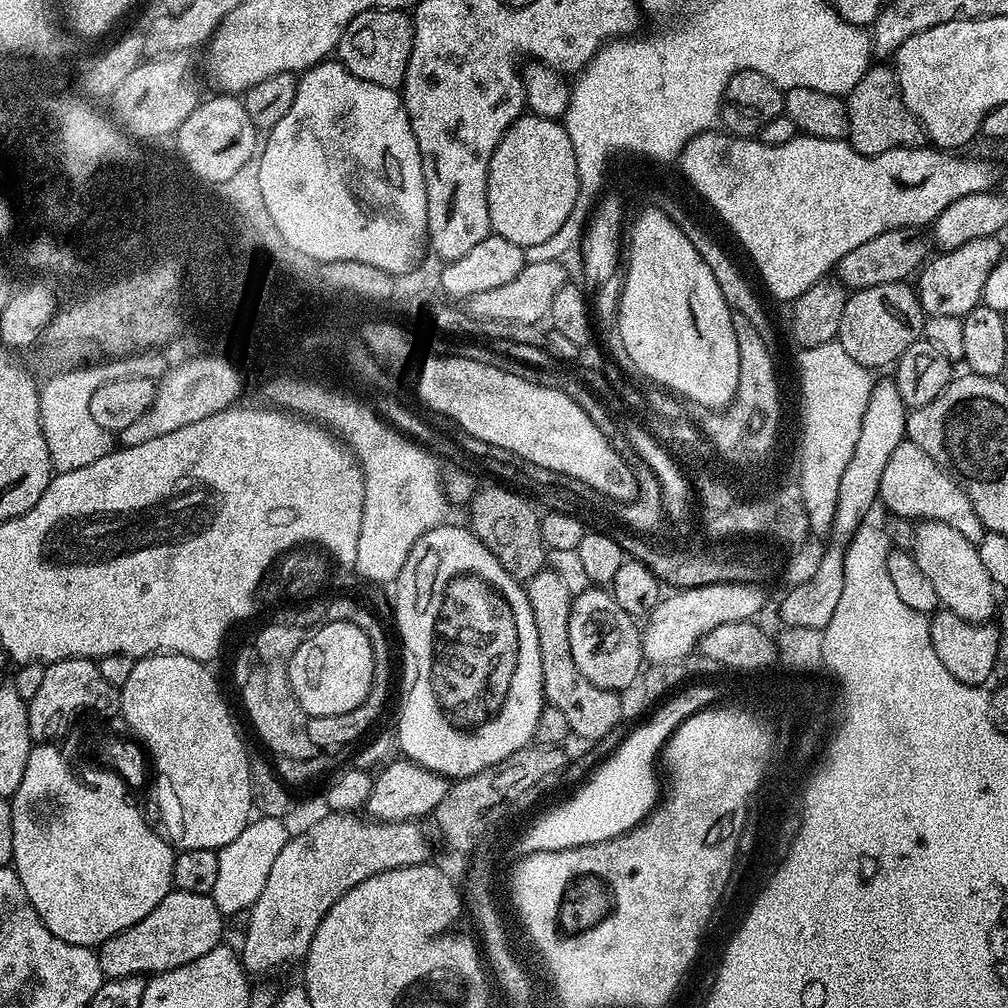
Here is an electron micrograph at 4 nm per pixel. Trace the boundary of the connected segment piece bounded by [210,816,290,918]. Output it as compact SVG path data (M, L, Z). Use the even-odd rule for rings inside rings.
M258 816L249 821L235 840L217 851L217 881L210 895L220 913L232 918L234 914L251 909L256 890L259 891L266 884L266 877L288 839L290 837L281 817Z

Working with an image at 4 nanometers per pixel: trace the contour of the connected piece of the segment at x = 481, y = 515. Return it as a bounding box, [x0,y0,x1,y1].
[466,487,546,582]

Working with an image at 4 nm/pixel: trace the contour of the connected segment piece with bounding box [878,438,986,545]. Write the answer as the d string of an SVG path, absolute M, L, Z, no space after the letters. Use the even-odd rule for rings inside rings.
M907 438L900 443L898 450L894 450L894 454L890 454L890 462L886 462L886 470L882 470L878 500L881 505L888 507L889 513L910 521L942 522L958 530L958 534L962 534L962 538L966 538L971 544L979 544L986 531L964 489L944 469L939 468L934 458L930 458L930 454L922 450L922 446Z

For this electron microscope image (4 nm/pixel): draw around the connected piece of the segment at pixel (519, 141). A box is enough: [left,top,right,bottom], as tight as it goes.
[486,114,579,249]

